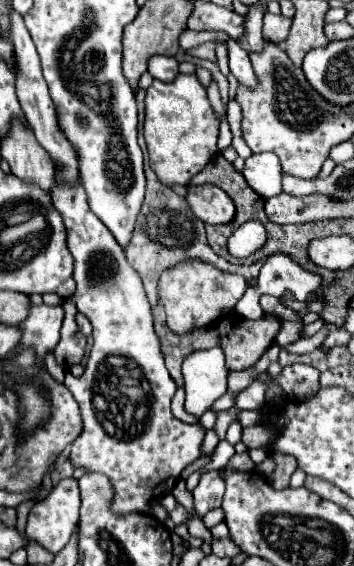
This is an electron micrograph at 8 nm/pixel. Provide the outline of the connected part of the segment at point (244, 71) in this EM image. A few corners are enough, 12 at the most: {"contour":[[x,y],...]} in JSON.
{"contour":[[232,40],[228,44],[230,70],[240,84],[256,86],[248,54]]}

